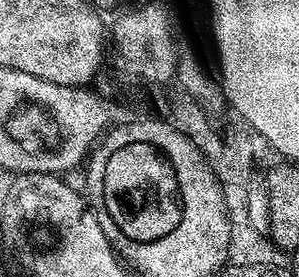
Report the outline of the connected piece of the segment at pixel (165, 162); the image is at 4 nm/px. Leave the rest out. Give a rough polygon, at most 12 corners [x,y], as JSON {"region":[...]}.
{"region":[[172,151],[160,181],[106,183],[108,203],[136,239],[178,229],[186,203]]}

